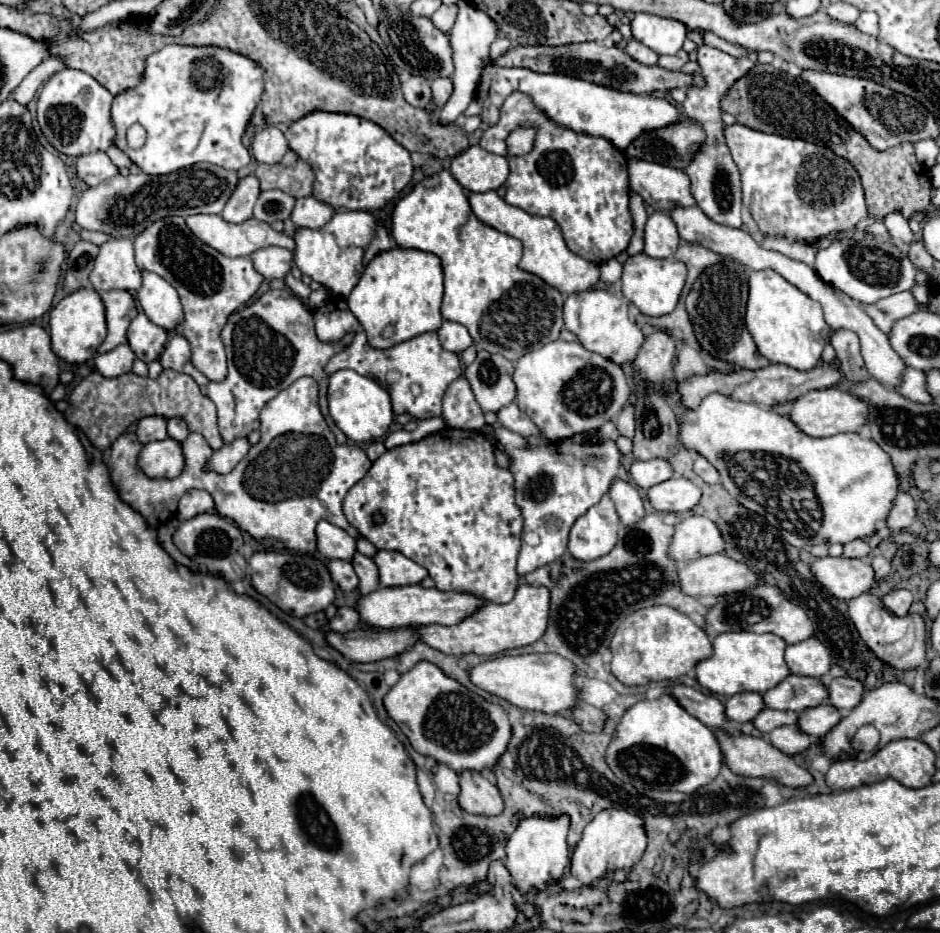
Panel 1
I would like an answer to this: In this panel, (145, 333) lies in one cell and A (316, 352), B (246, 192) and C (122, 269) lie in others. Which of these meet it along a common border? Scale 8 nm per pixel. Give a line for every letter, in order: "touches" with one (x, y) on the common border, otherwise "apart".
A: touches (165, 346)
B: apart
C: apart

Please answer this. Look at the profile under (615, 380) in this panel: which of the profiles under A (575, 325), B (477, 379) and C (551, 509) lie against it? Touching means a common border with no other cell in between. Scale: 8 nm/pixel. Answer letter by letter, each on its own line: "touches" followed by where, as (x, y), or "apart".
A: touches (599, 354)
B: touches (514, 382)
C: touches (570, 435)

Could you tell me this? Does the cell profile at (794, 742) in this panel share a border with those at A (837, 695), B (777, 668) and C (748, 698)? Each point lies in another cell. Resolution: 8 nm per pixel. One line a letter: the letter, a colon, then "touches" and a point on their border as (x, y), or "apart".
A: apart
B: apart
C: apart

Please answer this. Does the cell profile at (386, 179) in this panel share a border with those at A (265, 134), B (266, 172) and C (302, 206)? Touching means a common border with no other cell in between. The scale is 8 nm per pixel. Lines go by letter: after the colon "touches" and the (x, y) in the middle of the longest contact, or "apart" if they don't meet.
A: touches (285, 138)
B: touches (308, 165)
C: touches (323, 202)

